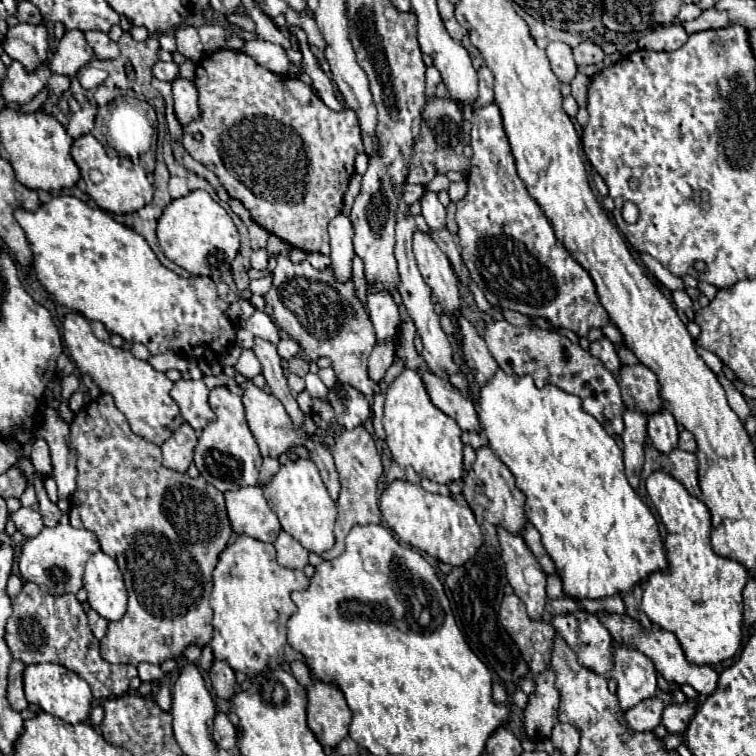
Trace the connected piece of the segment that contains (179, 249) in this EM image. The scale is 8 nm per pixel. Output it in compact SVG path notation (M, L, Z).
M201 189L191 191L187 197L179 197L165 207L157 225L157 239L167 259L191 275L207 275L215 283L229 279L231 263L239 251L239 233L231 217L207 191Z

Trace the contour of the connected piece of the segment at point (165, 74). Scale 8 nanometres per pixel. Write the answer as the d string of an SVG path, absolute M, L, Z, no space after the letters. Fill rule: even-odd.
M159 61L159 63L153 67L153 75L155 75L159 81L173 81L173 79L177 79L177 75L179 75L179 65L177 65L175 61L169 61L169 63Z

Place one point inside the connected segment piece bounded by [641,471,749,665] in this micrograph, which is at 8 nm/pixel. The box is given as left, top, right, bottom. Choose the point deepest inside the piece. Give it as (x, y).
(699, 600)

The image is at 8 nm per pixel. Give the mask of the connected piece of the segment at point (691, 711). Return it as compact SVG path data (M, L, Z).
M687 701L687 703L683 703L683 705L669 705L669 707L665 707L665 711L663 711L663 725L665 725L665 729L667 729L667 733L669 735L683 735L685 733L685 729L687 729L687 725L689 725L689 721L691 721L691 717L695 715L695 703L693 701Z

